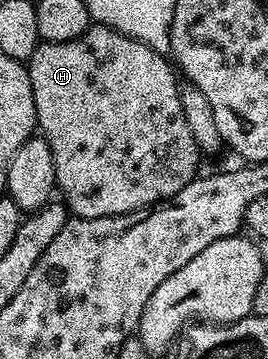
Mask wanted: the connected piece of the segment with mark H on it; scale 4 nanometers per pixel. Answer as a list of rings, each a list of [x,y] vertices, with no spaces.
[[[92,25],[88,30],[83,31],[77,39],[61,43],[41,42],[26,60],[30,89],[34,93],[36,126],[39,134],[50,145],[50,153],[54,157],[56,191],[64,206],[75,218],[97,219],[111,215],[125,215],[131,211],[140,211],[143,207],[153,207],[155,203],[162,203],[165,199],[174,197],[185,185],[197,178],[196,166],[199,165],[200,159],[202,160],[202,152],[194,141],[194,133],[190,133],[190,125],[186,125],[186,117],[182,113],[181,84],[176,83],[177,72],[174,70],[173,64],[164,58],[165,56],[161,52],[150,49],[142,41],[126,37],[109,27]]]

